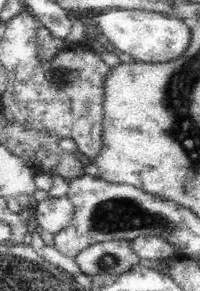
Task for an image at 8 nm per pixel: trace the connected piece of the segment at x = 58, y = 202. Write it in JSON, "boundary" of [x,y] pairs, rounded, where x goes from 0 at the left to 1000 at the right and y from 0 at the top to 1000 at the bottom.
{"boundary":[[[240,674],[185,694],[170,722],[175,753],[235,814],[330,787],[370,746],[370,701],[340,674],[270,680]]]}

